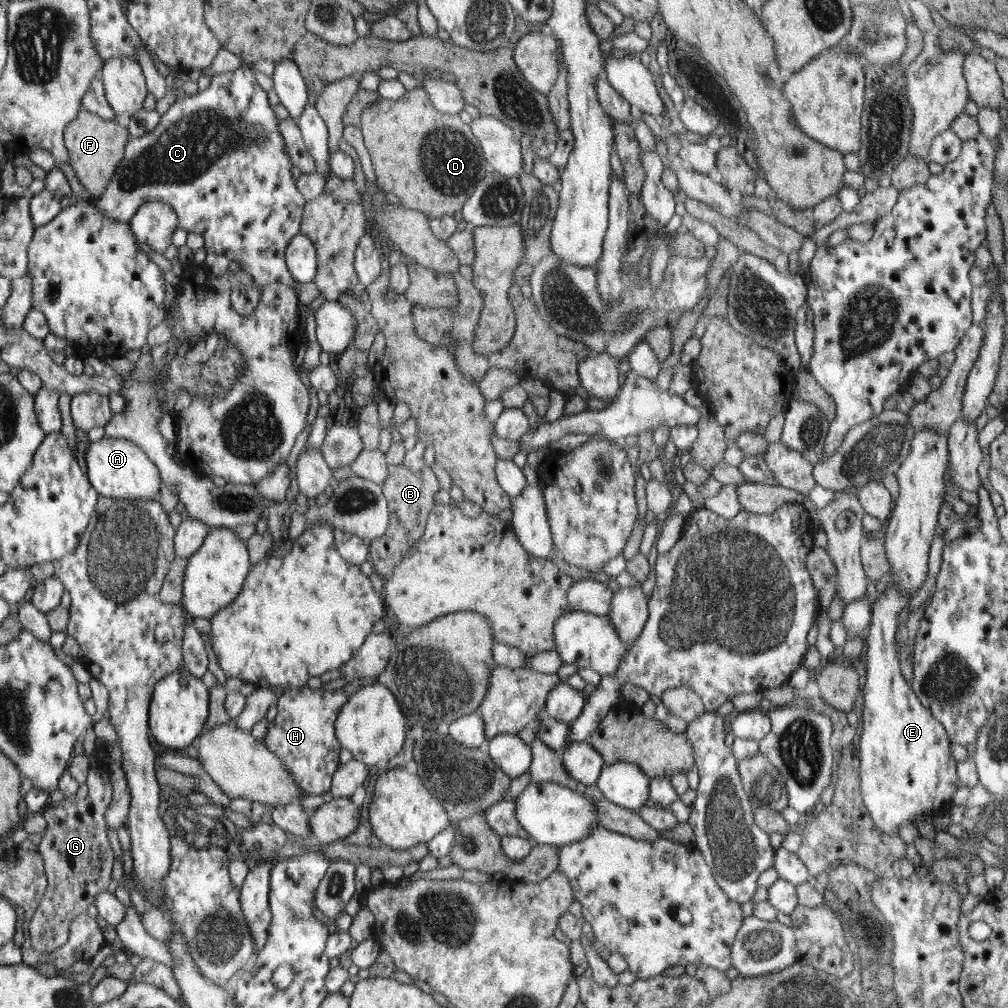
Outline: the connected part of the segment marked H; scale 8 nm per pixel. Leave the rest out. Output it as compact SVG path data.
M308 686L289 688L279 696L277 700L277 715L268 726L268 734L262 741L274 755L278 756L284 766L290 771L292 779L305 790L306 795L317 795L330 790L332 774L338 768L338 754L340 754L340 742L336 734L336 720L342 706L349 700L343 689L339 691L326 691L323 688L310 689Z

